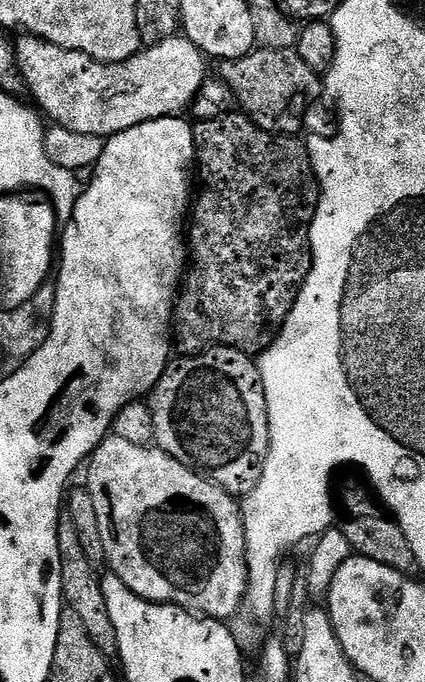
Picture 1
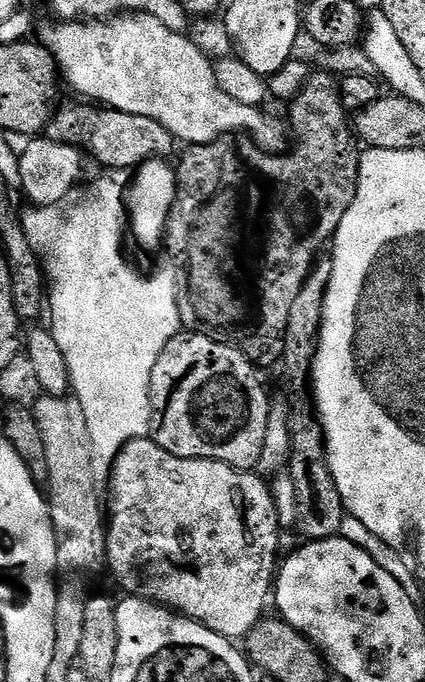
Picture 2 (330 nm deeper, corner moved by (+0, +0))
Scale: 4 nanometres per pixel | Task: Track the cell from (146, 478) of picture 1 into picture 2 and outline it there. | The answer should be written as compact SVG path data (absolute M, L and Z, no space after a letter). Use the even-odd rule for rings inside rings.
M150 438L142 440L131 440L126 447L118 454L116 461L112 466L111 475L106 481L106 487L108 487L108 500L106 496L106 535L104 537L104 551L106 553L106 568L112 576L125 588L127 595L132 598L139 598L142 600L151 600L154 604L159 604L163 607L172 609L173 612L187 616L189 620L197 620L202 626L206 626L210 630L214 630L218 635L225 636L227 640L236 642L241 638L247 636L250 629L258 623L259 620L265 615L264 603L269 603L270 593L274 588L274 577L278 571L278 556L276 560L276 551L280 548L280 537L282 537L282 531L279 526L278 518L276 517L274 498L272 497L272 489L267 483L265 485L262 481L256 477L257 473L252 470L241 470L239 468L232 468L229 464L223 464L217 460L191 460L190 458L178 458L174 454L170 454L166 450L162 450L162 446L158 446Z

